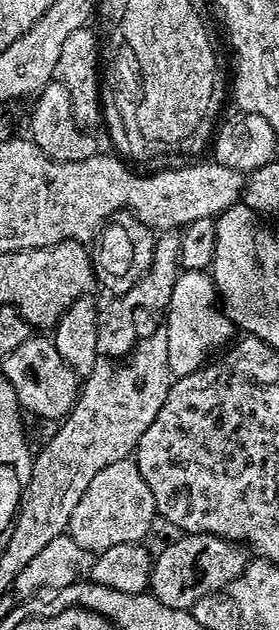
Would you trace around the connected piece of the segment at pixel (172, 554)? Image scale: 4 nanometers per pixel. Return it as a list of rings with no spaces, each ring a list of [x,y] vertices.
[[[186,533],[170,540],[166,545],[169,546],[161,554],[156,554],[149,576],[148,592],[157,597],[159,603],[163,603],[163,607],[172,609],[192,610],[193,605],[199,603],[199,599],[203,599],[203,595],[222,592],[231,580],[242,575],[251,560],[250,550],[246,546],[210,533]]]

